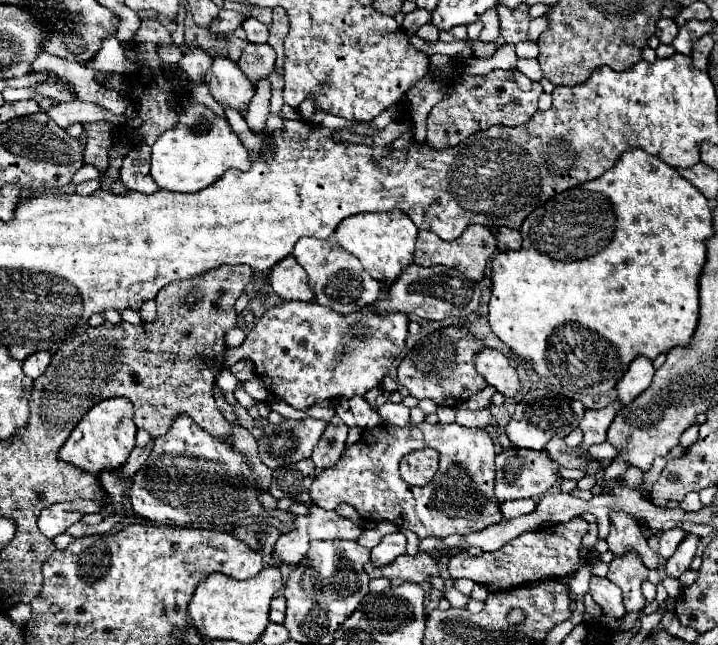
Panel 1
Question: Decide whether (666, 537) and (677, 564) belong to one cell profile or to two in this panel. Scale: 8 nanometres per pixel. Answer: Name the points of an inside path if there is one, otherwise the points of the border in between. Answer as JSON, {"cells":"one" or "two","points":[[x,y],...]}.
{"cells":"two","points":[[667,559],[671,558],[674,555],[674,552],[678,549],[678,546],[682,543],[682,540],[685,540],[686,536],[689,534]]}

